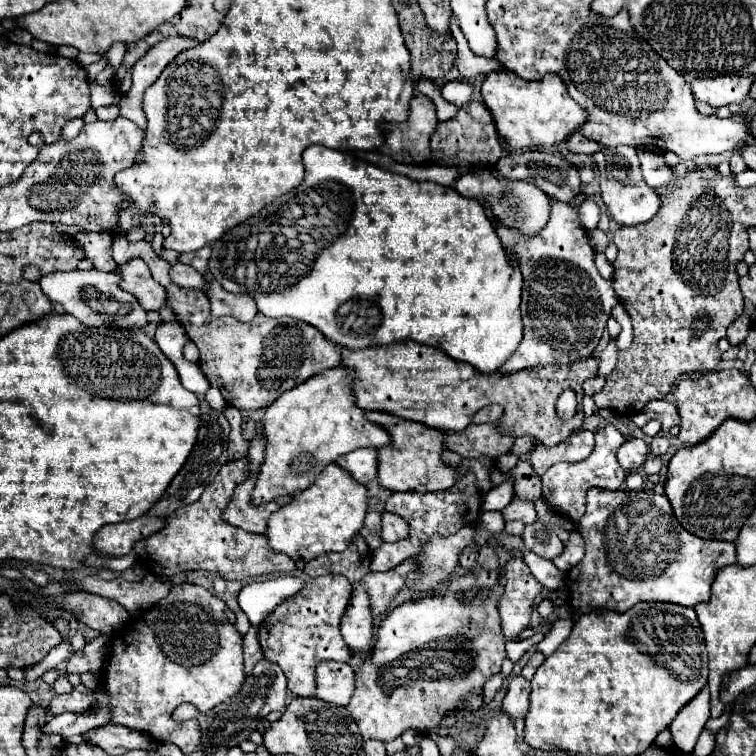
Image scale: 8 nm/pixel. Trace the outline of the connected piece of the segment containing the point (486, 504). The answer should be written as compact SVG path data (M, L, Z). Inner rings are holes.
M506 477L500 485L492 487L482 497L482 511L500 511L504 509L514 497L514 479Z

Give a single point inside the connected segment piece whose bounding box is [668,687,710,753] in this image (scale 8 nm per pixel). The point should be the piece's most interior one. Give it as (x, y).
(686, 728)

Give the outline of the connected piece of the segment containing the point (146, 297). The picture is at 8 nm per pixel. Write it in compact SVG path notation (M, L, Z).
M132 259L128 263L124 263L122 267L116 269L122 275L122 289L134 293L140 301L140 305L144 305L146 311L158 311L160 307L166 305L166 289L154 281L154 277L150 275L150 269L144 261L140 259Z

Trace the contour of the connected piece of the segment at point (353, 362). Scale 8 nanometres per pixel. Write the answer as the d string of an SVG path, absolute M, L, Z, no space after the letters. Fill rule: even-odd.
M396 343L390 347L372 349L342 349L342 365L356 371L356 405L362 409L388 411L402 419L418 421L442 431L462 431L472 423L478 409L490 403L504 407L500 419L500 433L510 437L534 437L544 447L554 447L568 439L572 433L582 429L584 411L578 409L576 417L570 421L560 421L556 417L554 405L558 395L572 387L582 399L582 383L598 375L598 357L588 357L580 363L568 365L538 365L532 369L522 369L516 373L480 373L472 365L448 357L438 347L428 347L420 343Z

